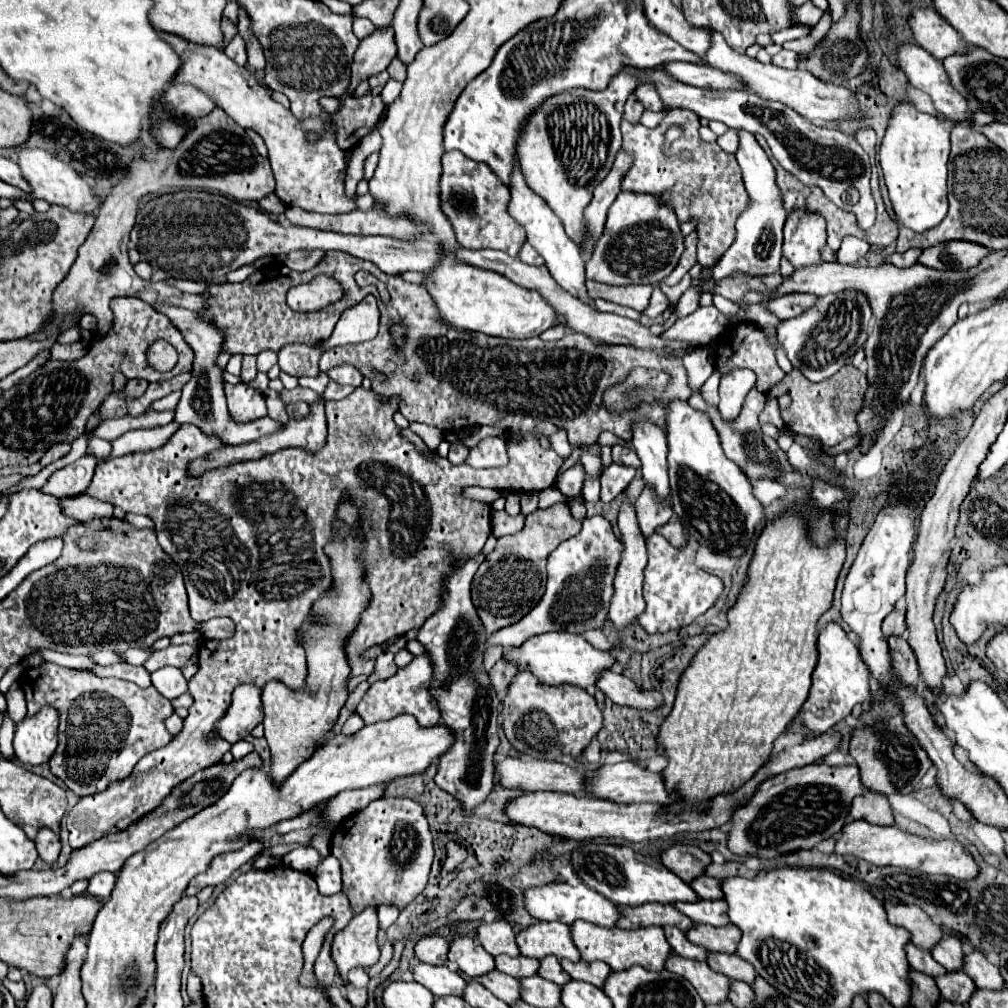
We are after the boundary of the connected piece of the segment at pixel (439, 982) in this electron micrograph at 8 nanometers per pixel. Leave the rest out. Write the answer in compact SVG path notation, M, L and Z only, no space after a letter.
M417 964L413 968L413 976L419 984L429 988L437 998L439 996L463 996L465 994L465 978L461 974L451 972L447 966L429 966Z

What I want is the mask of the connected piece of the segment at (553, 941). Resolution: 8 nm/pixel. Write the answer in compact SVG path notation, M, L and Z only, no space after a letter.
M537 922L527 930L517 934L517 944L523 956L543 960L553 954L557 958L567 958L571 962L579 962L579 950L571 940L569 926L561 922Z

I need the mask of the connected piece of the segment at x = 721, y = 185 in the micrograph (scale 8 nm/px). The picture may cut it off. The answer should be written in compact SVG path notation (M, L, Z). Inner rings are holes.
M669 110L669 114L663 118L663 122L657 128L645 128L641 124L629 124L629 122L621 122L621 132L623 132L623 152L627 152L633 162L631 168L625 172L625 176L621 178L621 190L631 190L637 194L651 194L655 198L659 198L665 206L669 206L677 216L693 216L695 224L695 232L699 236L699 250L697 250L697 260L701 264L715 264L719 256L723 256L723 252L729 248L729 244L733 244L735 240L735 220L739 218L739 214L749 206L749 196L745 192L745 184L741 178L741 168L735 160L733 154L723 152L717 144L709 144L703 142L699 138L699 116L689 112L689 110ZM671 124L683 124L685 134L675 140L669 146L669 152L663 152L663 140L665 140L665 130ZM679 150L689 150L693 154L691 162L681 162L677 158Z

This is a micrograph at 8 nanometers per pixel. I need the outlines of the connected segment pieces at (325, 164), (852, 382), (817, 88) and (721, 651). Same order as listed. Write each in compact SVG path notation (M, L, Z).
M169 32L157 34L181 56L181 68L173 76L173 84L191 84L199 88L237 124L261 134L261 138L267 144L271 168L277 180L275 194L285 206L299 206L303 210L321 214L343 214L355 210L355 200L349 200L343 194L341 170L345 168L345 152L337 146L331 132L327 132L317 144L309 144L305 140L305 130L321 130L323 126L331 128L327 122L319 118L299 122L287 108L271 100L267 90L253 78L253 74L247 68L239 68L237 64L233 64L233 60L229 60L225 52L219 52L211 46L189 42Z
M845 364L837 374L833 374L831 378L823 380L823 382L809 382L805 380L805 376L801 376L801 372L797 372L795 368L775 386L769 390L767 396L781 396L781 394L789 394L791 396L791 406L787 410L781 410L781 418L783 422L787 424L787 428L795 434L803 434L803 436L809 436L809 438L815 438L819 440L823 446L835 446L839 444L841 440L857 434L857 422L855 422L855 416L853 412L857 412L857 404L861 404L861 396L865 394L865 374L859 372L857 368L853 368L851 364Z
M709 30L711 34L711 46L705 54L705 60L709 66L739 76L741 82L745 84L745 88L757 96L761 96L763 100L769 102L781 102L789 108L793 108L795 112L799 112L801 116L805 116L807 120L813 120L815 124L823 124L827 120L837 120L837 118L845 118L845 116L859 116L859 108L857 108L857 100L853 96L853 92L849 88L843 86L835 86L835 84L825 84L823 80L815 78L813 74L809 74L807 70L787 70L787 68L779 68L775 64L761 64L757 58L749 58L745 54L737 54L733 52L727 42L723 40L721 32L717 30Z
M787 512L785 516L777 518L775 522L767 524L765 530L761 532L761 536L757 538L757 546L755 546L755 556L749 564L749 580L745 584L745 588L741 590L739 598L737 598L737 604L729 610L727 614L727 620L729 620L729 626L723 630L723 632L717 632L715 636L709 638L709 642L697 652L697 656L693 658L693 662L689 664L689 668L683 672L681 676L681 682L679 682L679 688L677 688L677 698L675 698L675 704L673 704L673 710L671 714L667 716L667 720L661 724L661 730L659 730L659 736L657 736L657 750L659 754L663 754L669 764L667 768L661 772L663 780L665 780L665 788L677 796L681 796L675 804L705 804L705 802L711 802L715 796L721 796L721 794L731 794L735 790L739 790L747 780L751 780L755 776L755 772L769 760L769 754L773 750L773 742L775 738L793 722L793 718L797 716L797 712L801 710L803 702L807 700L807 692L809 692L809 686L811 686L811 672L817 664L817 620L819 616L831 606L831 600L833 600L833 590L835 590L835 582L837 582L837 576L839 576L839 570L845 562L845 544L843 544L843 534L845 534L845 526L847 526L847 520L841 518L839 520L839 538L837 542L829 544L827 548L819 550L817 546L813 546L807 536L805 536L805 522L799 514L795 512Z

